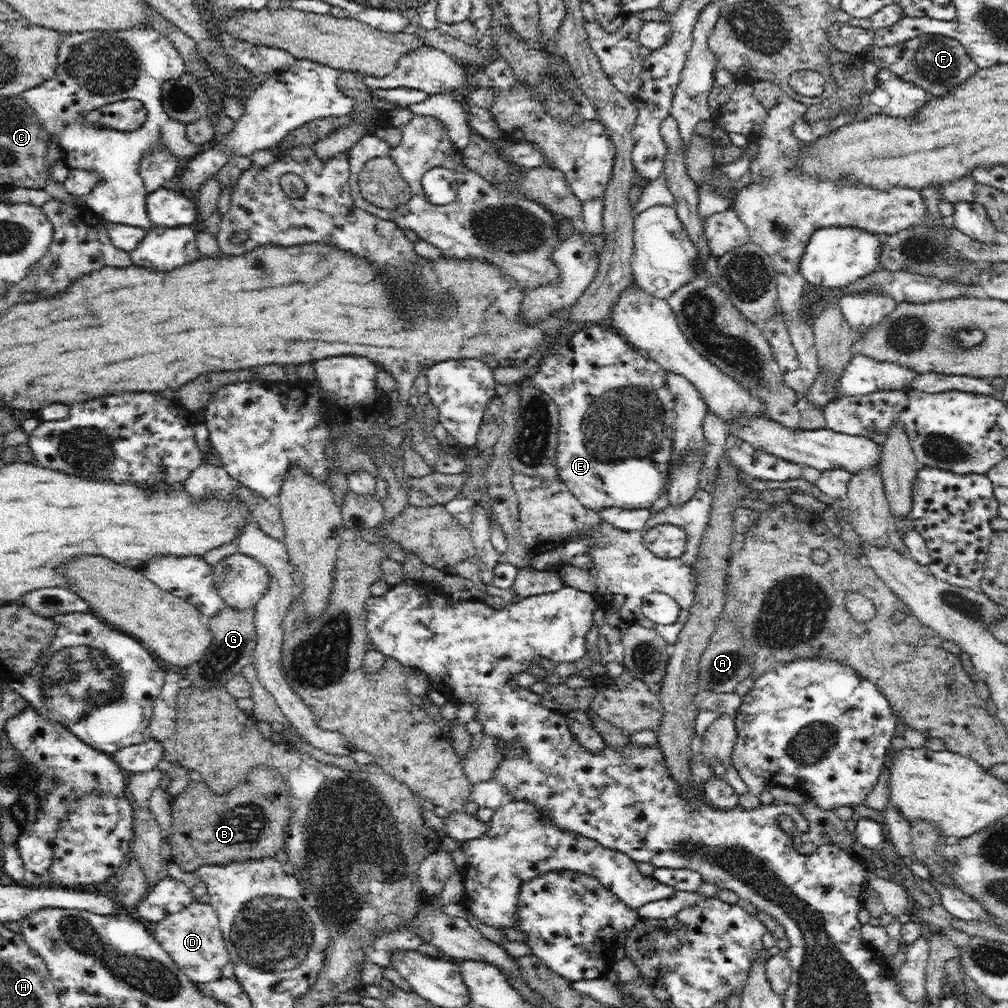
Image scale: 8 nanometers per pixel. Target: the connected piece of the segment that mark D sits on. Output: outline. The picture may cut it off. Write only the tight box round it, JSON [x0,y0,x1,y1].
[152,900,230,984]

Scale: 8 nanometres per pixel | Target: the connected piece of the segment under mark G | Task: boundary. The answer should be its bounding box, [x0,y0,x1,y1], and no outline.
[181,605,256,690]

